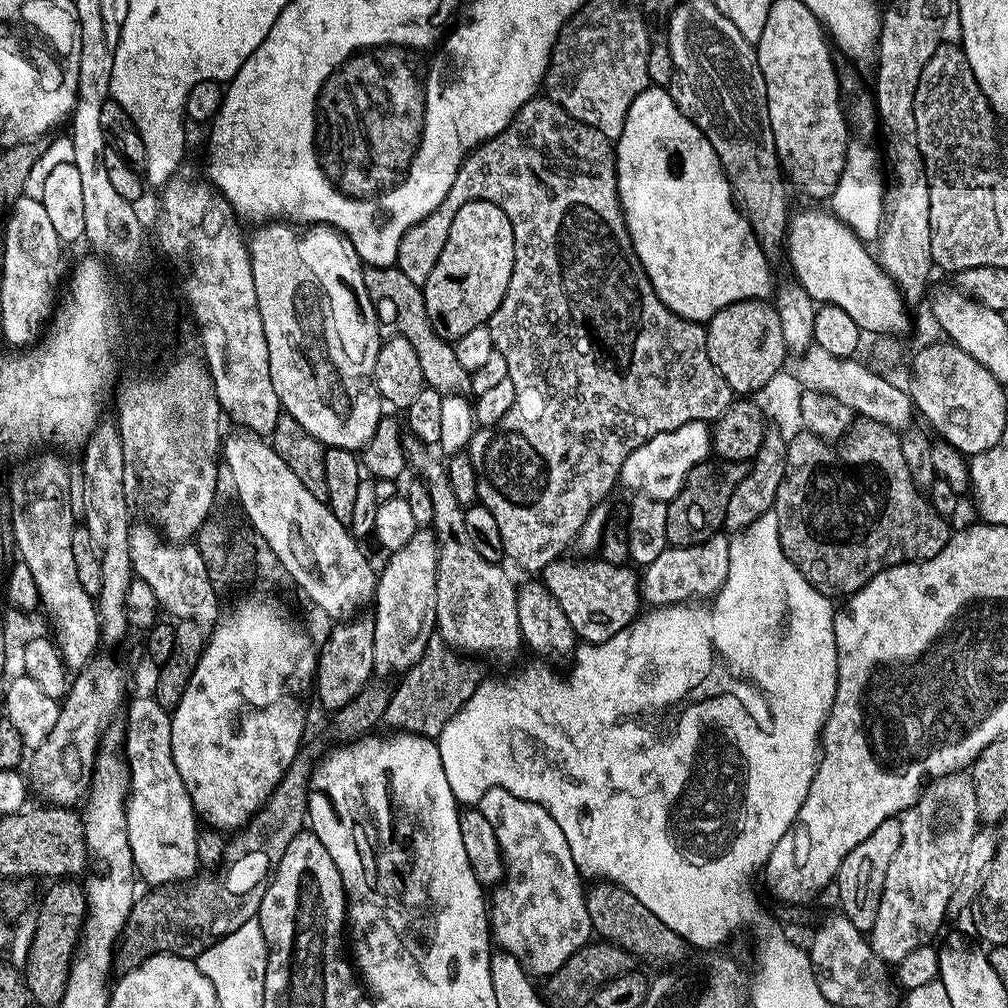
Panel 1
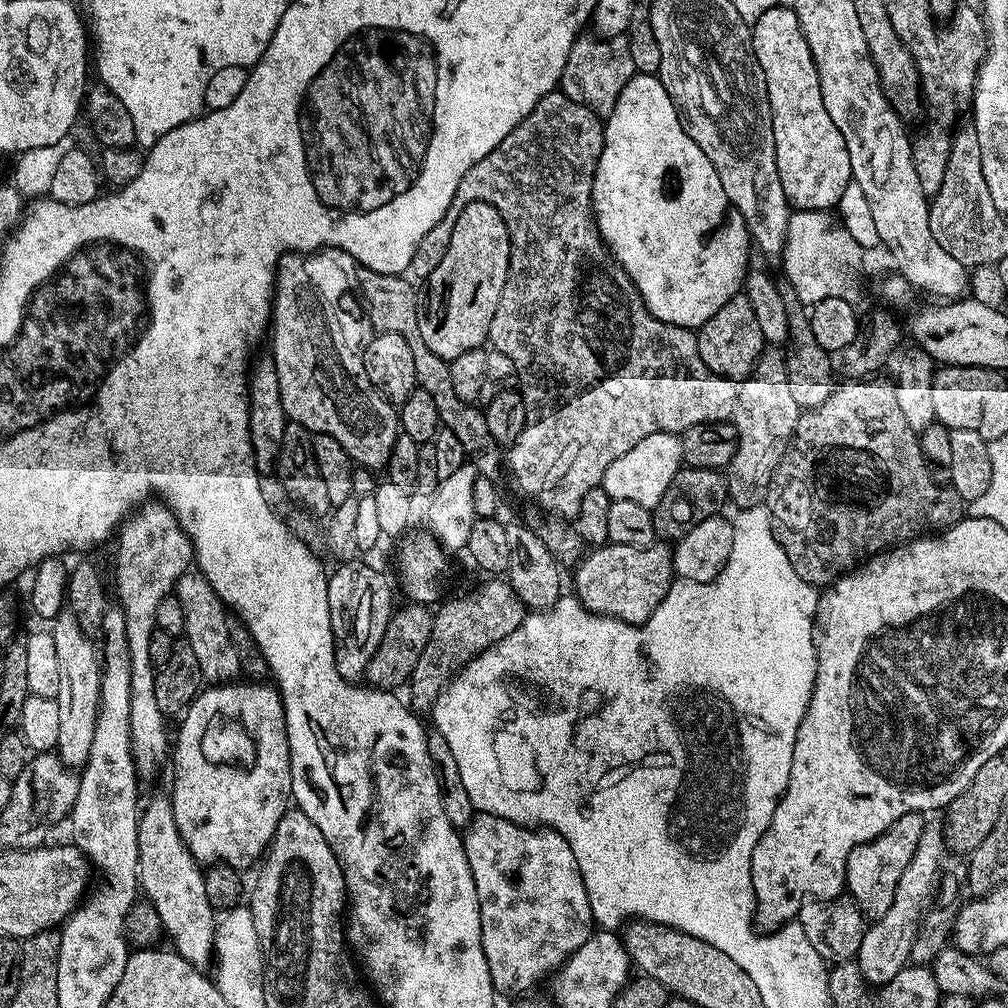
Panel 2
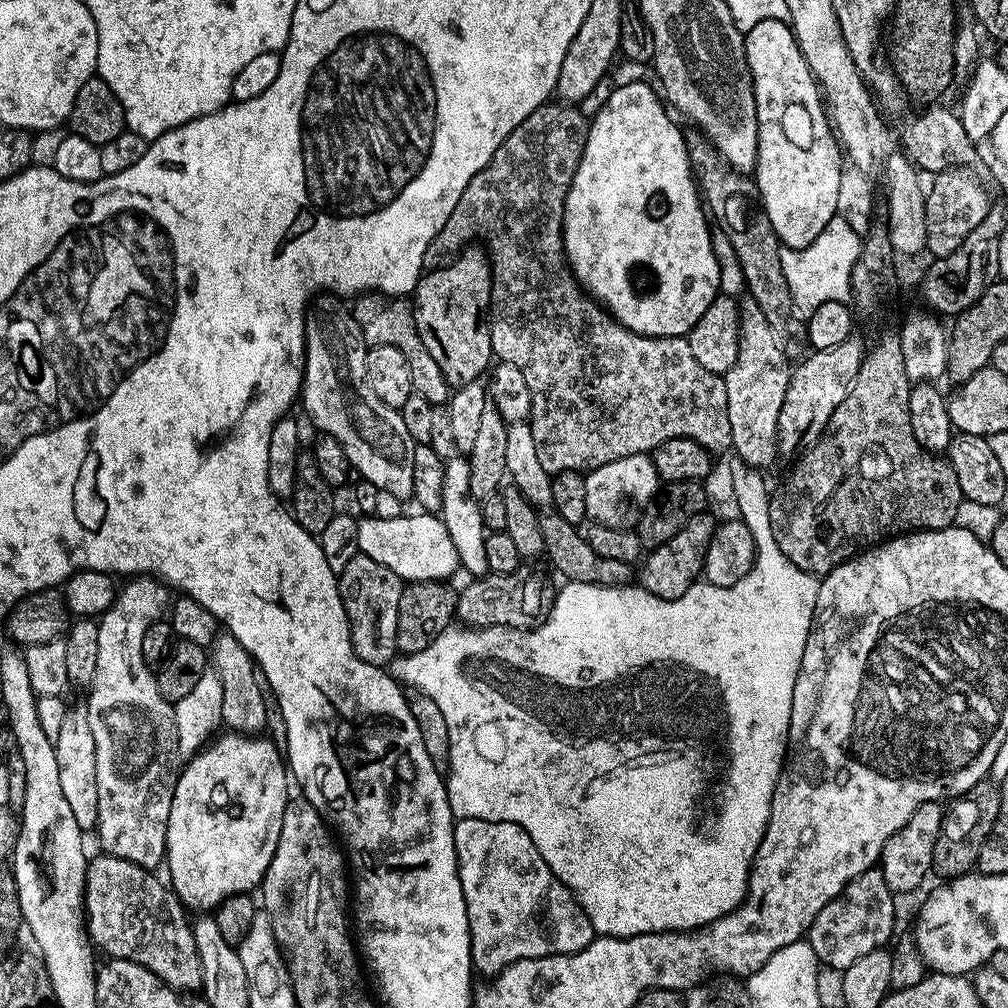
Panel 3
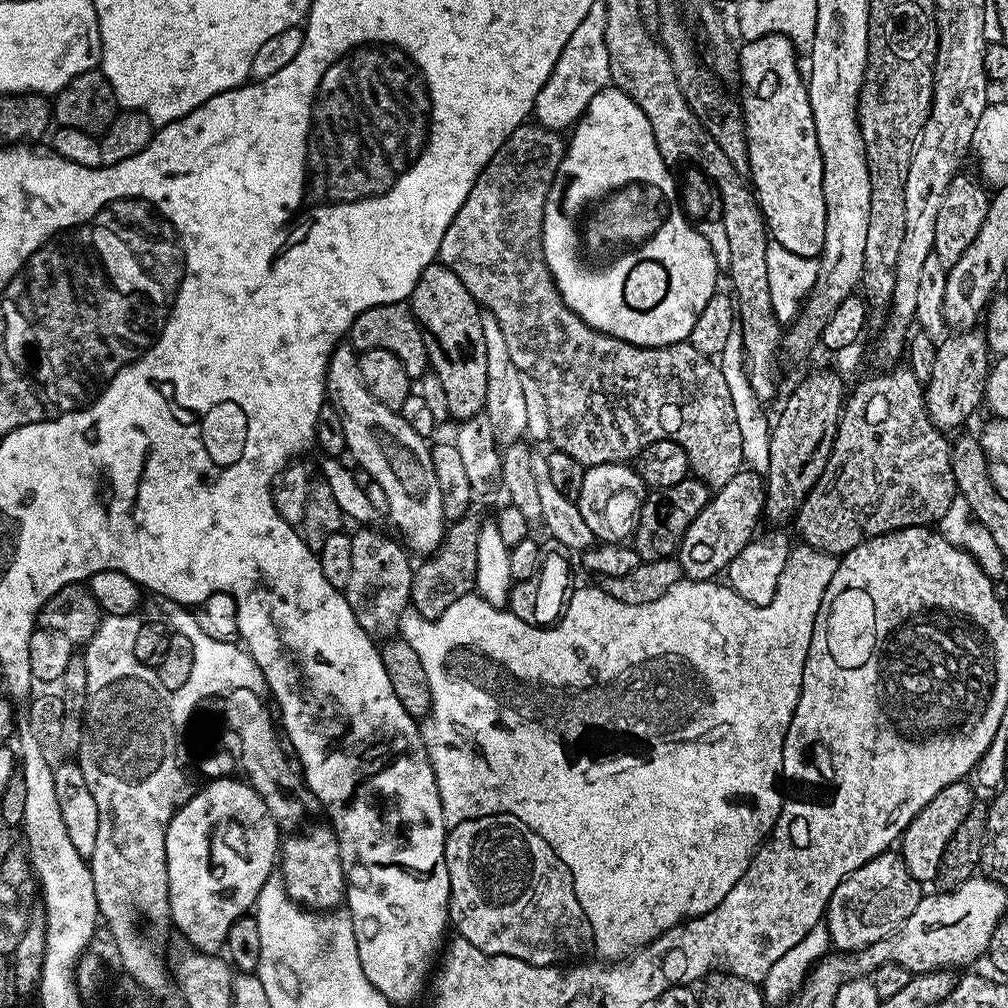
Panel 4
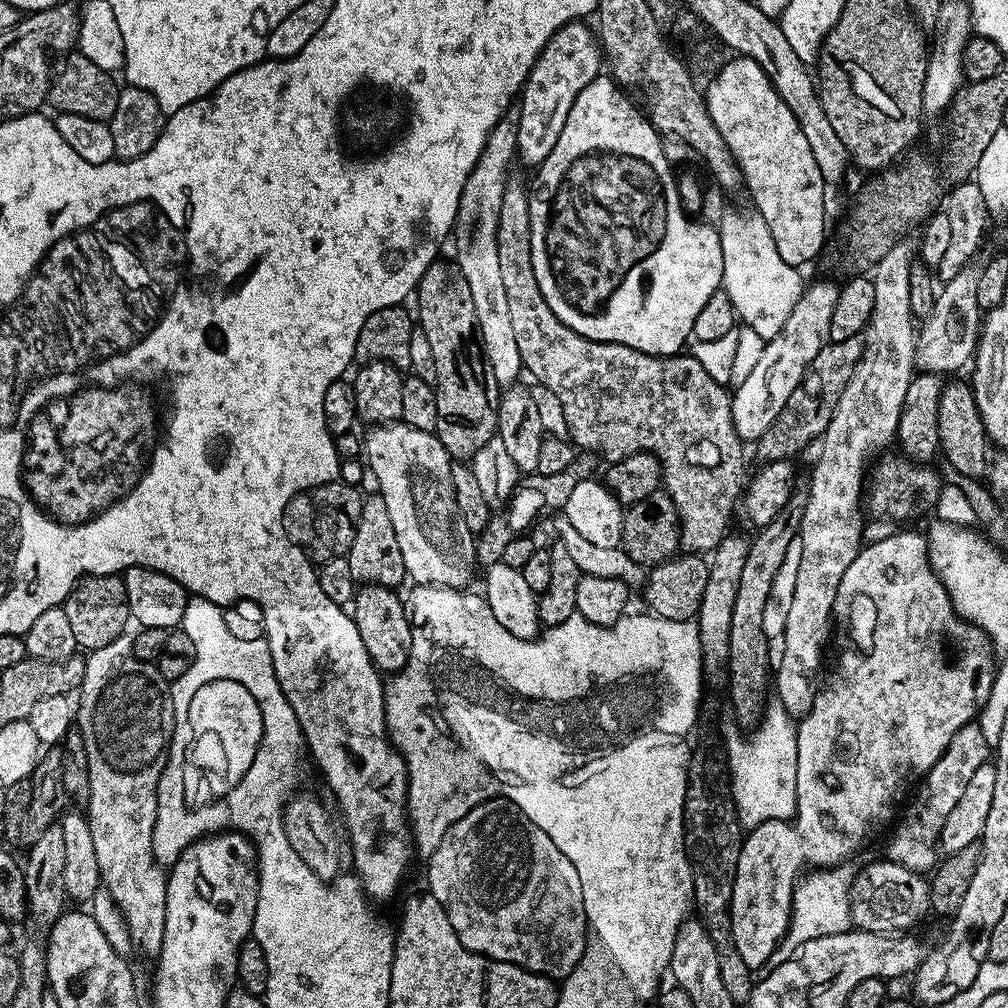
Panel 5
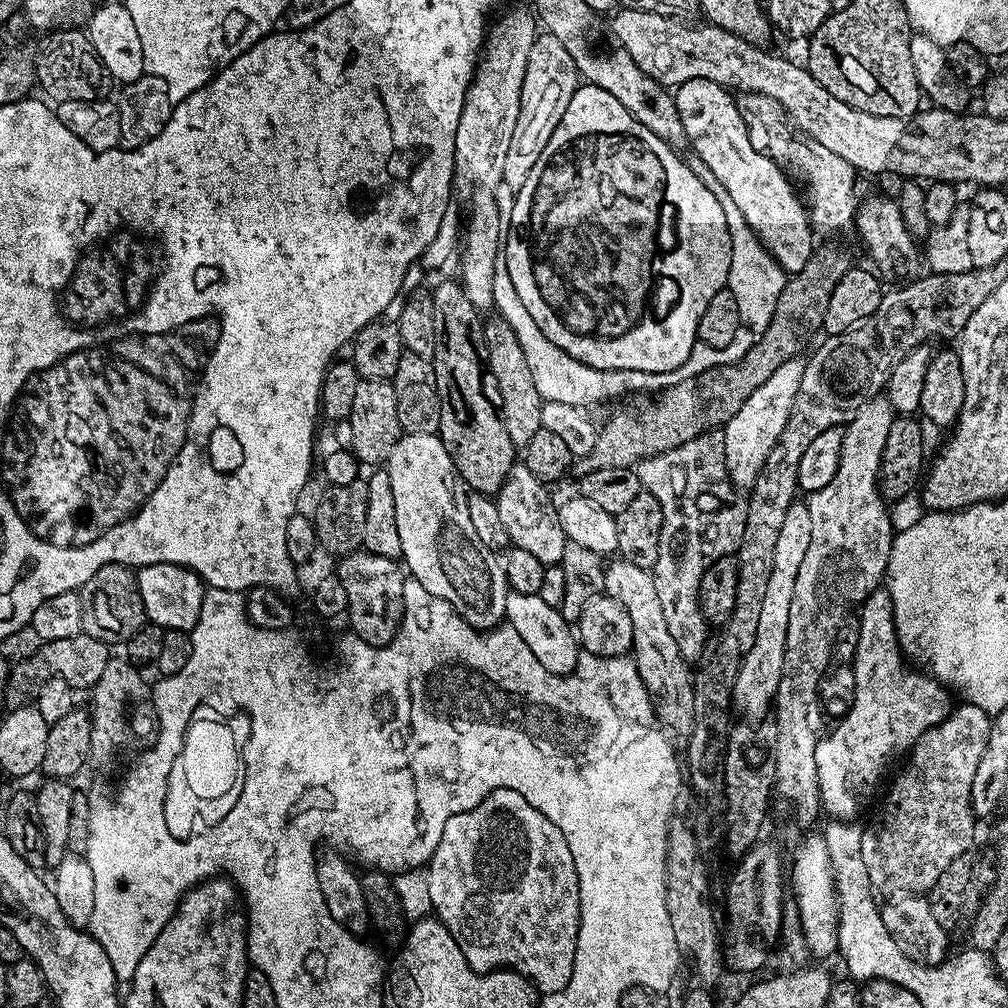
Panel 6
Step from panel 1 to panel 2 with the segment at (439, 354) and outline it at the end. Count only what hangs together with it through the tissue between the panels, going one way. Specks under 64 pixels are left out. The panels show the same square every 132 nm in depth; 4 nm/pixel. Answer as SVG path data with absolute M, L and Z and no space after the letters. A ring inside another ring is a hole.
M357 267L356 282L358 296L364 305L364 314L368 318L373 333L385 332L386 334L402 334L406 343L410 345L414 353L414 374L419 388L426 390L430 398L434 398L434 406L438 406L438 414L443 427L452 431L454 438L462 442L465 457L475 464L479 475L499 481L500 468L502 472L502 448L496 443L494 434L490 434L490 426L486 426L486 418L483 411L475 403L460 400L458 394L454 394L454 382L450 382L449 361L438 358L426 342L422 342L422 334L418 330L418 296L416 300L417 285L411 279L403 275L378 274L378 270Z

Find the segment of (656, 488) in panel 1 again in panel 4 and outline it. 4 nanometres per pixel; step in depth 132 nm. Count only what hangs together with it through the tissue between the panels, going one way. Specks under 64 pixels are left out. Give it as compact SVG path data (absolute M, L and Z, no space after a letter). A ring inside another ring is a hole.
M624 462L598 464L585 471L578 503L582 518L586 526L590 526L593 537L606 544L619 544L635 533L636 520L640 517L645 495L644 482L635 467Z

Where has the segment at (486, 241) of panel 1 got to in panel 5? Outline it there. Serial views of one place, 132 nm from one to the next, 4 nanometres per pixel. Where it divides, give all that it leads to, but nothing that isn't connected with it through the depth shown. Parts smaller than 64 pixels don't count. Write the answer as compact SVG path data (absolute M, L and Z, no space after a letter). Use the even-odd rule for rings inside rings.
M433 262L426 274L422 274L414 301L420 307L419 331L426 334L438 366L434 385L438 398L438 426L434 434L453 461L468 462L492 436L497 435L498 400L488 389L490 373L484 362L484 347L480 341L478 314L474 314L474 298L470 298L470 285L455 263L440 263Z

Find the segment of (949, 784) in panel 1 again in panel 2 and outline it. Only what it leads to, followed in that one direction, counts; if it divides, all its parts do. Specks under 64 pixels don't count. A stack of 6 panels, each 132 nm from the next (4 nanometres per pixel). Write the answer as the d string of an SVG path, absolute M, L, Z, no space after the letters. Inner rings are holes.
M932 826L925 827L922 842L919 843L914 858L910 860L910 866L906 866L906 870L894 890L894 902L890 902L890 910L886 910L886 914L882 914L880 920L869 923L864 929L858 963L860 973L863 974L869 985L888 984L890 978L894 978L894 974L909 967L916 937L916 925L920 923L920 917L923 916L924 909L928 907L935 893L942 875L942 861L945 856L945 833L941 829L939 832Z

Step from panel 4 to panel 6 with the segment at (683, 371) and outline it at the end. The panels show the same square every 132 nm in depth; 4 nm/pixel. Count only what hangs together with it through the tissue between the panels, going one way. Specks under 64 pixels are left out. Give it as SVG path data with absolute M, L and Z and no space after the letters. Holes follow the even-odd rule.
M720 430L702 434L674 450L642 459L634 466L634 471L638 474L641 487L658 498L662 506L662 538L658 538L658 562L654 562L650 569L654 578L654 591L658 593L658 603L666 617L666 626L670 629L674 642L678 642L678 650L685 660L696 662L710 635L710 625L700 612L700 583L709 566L724 556L732 556L739 549L748 506L728 476L724 434Z

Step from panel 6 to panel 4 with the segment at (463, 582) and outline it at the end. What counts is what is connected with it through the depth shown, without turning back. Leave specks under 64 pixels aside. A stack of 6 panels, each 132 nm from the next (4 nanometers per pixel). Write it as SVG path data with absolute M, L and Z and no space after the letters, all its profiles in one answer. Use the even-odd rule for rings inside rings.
M337 343L332 351L326 396L331 407L342 418L347 451L356 455L357 462L369 476L367 479L382 486L382 491L386 493L387 519L392 519L393 526L401 532L399 535L403 543L413 553L434 553L444 540L446 521L444 499L438 486L438 474L434 470L429 441L410 430L399 411L387 408L368 393L368 387L360 377L358 353L351 343Z

